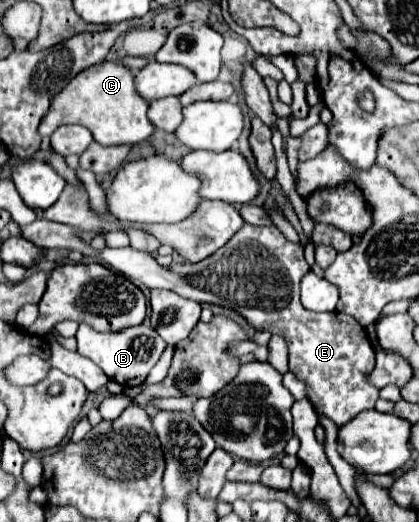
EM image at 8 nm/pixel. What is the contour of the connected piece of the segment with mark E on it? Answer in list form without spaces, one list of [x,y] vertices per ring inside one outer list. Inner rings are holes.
[[[36,219],[34,223],[20,227],[20,233],[24,239],[30,239],[46,249],[66,247],[80,251],[84,257],[104,259],[104,263],[112,265],[116,273],[134,283],[144,283],[150,289],[170,289],[196,303],[232,309],[256,331],[282,335],[288,343],[288,367],[294,369],[294,375],[306,383],[308,401],[314,405],[318,415],[328,417],[336,425],[348,423],[360,411],[374,409],[380,391],[366,381],[376,363],[374,347],[366,335],[366,329],[346,313],[314,313],[302,307],[300,279],[310,269],[304,259],[304,247],[288,241],[274,225],[258,227],[246,223],[222,249],[218,249],[218,253],[206,257],[206,261],[194,265],[184,263],[172,269],[160,267],[150,253],[134,251],[132,247],[106,247],[96,253],[78,239],[72,227],[46,219]]]

